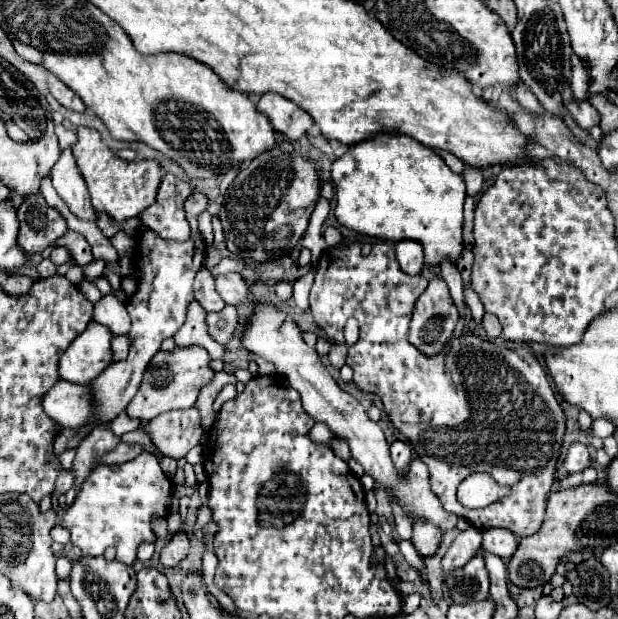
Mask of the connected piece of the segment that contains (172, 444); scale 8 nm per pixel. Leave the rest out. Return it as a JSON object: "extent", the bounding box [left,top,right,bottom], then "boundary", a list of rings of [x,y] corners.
{"extent":[143,408,203,460],"boundary":[[[197,408],[169,410],[143,424],[161,456],[181,460],[193,446],[201,444],[203,428]]]}

